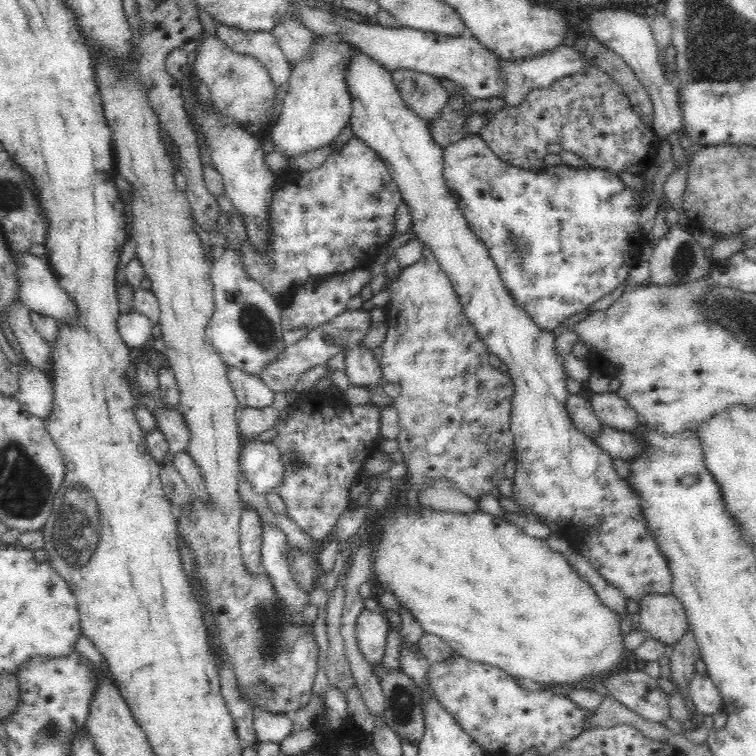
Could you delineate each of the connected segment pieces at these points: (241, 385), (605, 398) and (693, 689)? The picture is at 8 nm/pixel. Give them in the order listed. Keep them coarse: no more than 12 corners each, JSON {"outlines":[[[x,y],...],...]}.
{"outlines":[[[227,365],[241,407],[264,408],[274,392],[259,376]],[[616,392],[589,401],[602,425],[632,434],[642,418]],[[695,671],[688,690],[696,711],[713,716],[723,709],[720,692]]]}

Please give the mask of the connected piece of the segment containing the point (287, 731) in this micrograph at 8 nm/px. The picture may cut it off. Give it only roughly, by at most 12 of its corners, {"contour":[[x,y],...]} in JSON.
{"contour":[[255,712],[259,742],[292,734],[292,715]]}

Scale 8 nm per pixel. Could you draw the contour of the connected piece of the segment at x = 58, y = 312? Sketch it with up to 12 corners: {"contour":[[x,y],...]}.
{"contour":[[16,254],[17,295],[59,324],[78,322],[75,302],[47,260]]}

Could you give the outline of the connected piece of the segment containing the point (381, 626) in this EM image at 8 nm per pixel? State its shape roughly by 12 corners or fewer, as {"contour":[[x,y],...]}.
{"contour":[[366,607],[356,618],[358,646],[370,665],[380,665],[389,624]]}

